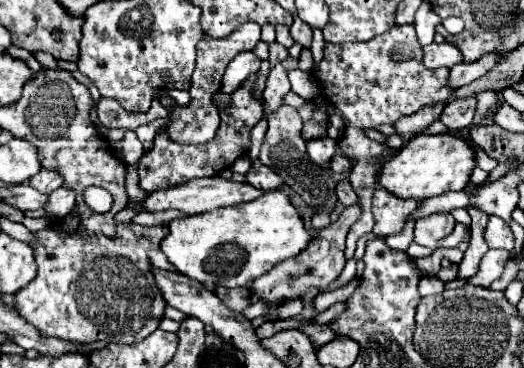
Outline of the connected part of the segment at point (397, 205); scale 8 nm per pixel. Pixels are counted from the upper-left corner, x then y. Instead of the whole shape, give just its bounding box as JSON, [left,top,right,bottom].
[372,188,418,236]

